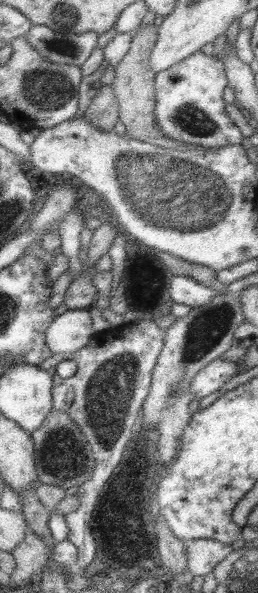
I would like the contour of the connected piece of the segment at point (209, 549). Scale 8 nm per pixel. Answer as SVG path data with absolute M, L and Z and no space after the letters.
M211 539L189 540L185 542L186 569L188 576L207 575L224 558L223 544Z

